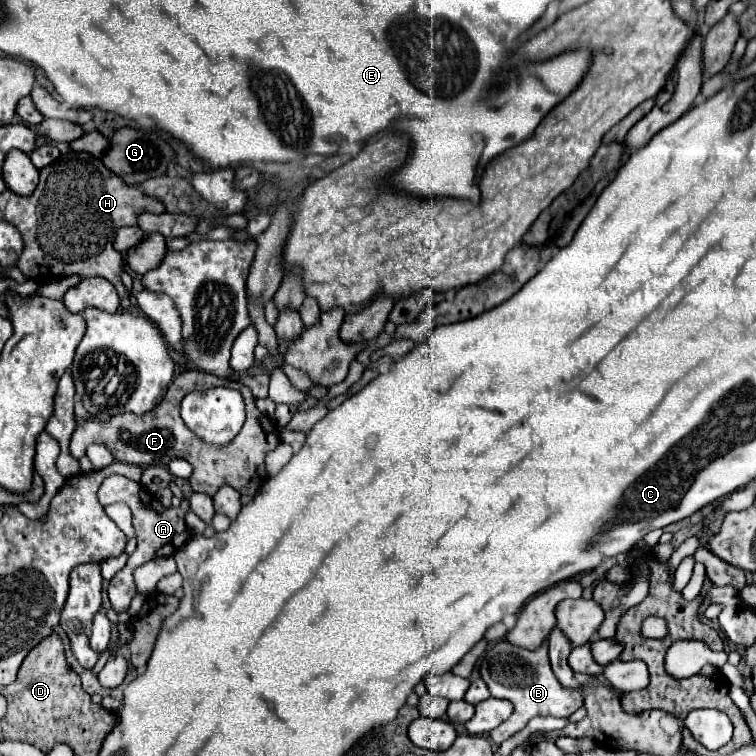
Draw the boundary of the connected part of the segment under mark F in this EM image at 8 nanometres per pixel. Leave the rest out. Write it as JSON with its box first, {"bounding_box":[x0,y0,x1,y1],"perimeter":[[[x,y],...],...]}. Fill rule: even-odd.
{"bounding_box":[69,370,279,497],"perimeter":[[[187,370],[173,379],[167,395],[155,409],[151,409],[143,415],[133,415],[131,411],[127,411],[127,413],[113,415],[109,421],[85,421],[83,425],[79,425],[71,437],[71,447],[69,447],[71,455],[81,459],[85,455],[85,449],[91,443],[101,443],[111,451],[111,455],[117,461],[133,463],[139,467],[147,467],[147,465],[165,467],[173,459],[185,459],[193,465],[193,475],[189,477],[193,491],[201,491],[201,493],[207,493],[213,497],[221,485],[231,485],[241,495],[255,495],[259,491],[259,487],[265,483],[265,479],[263,479],[265,457],[269,451],[273,451],[279,445],[279,435],[277,435],[275,421],[271,417],[263,415],[255,407],[249,387],[245,387],[239,381],[219,379],[219,377],[213,377],[207,373]],[[208,387],[233,387],[243,395],[243,401],[247,405],[247,419],[245,419],[243,429],[225,447],[213,447],[213,445],[207,447],[207,443],[197,439],[187,429],[187,425],[183,423],[183,419],[179,415],[179,403],[181,403],[183,395],[187,395],[193,389],[207,389]]]}

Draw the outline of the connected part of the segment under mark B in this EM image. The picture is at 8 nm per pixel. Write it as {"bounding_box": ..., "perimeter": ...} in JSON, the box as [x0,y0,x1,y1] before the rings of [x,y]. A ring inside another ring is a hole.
{"bounding_box":[479,641,583,745],"perimeter":[[[497,641],[483,655],[479,673],[481,673],[483,681],[487,683],[491,697],[507,699],[515,705],[515,713],[489,733],[497,745],[503,743],[505,739],[513,737],[515,733],[519,733],[529,723],[529,719],[533,719],[537,715],[571,717],[583,705],[583,697],[579,693],[561,687],[561,683],[555,679],[551,665],[549,665],[549,657],[547,657],[547,643],[543,643],[541,649],[537,649],[537,651],[527,651],[527,649],[515,647],[507,641]]]}

